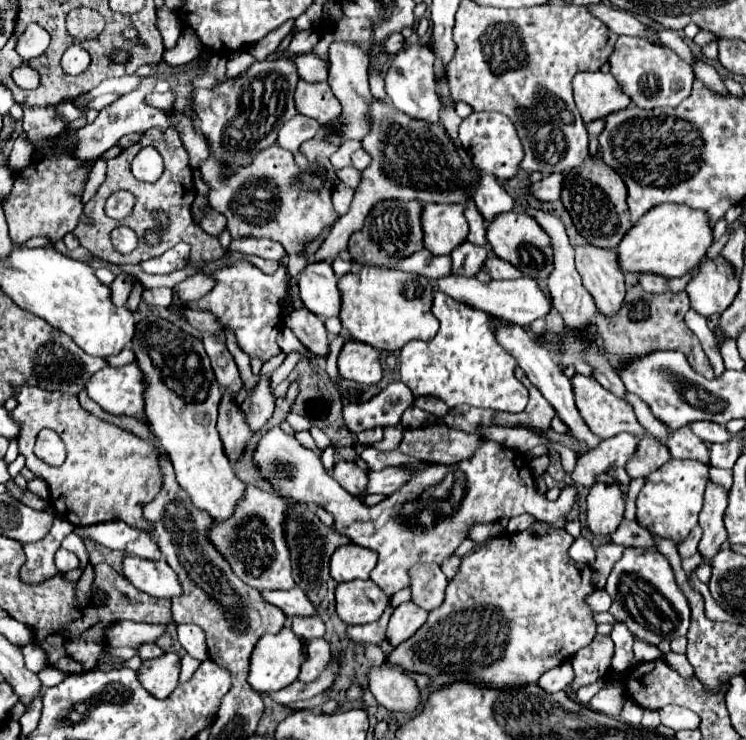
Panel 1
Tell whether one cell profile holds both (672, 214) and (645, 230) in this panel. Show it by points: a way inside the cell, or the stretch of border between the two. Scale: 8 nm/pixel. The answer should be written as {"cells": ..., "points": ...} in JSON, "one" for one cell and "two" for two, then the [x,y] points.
{"cells":"one","points":[[656,218]]}

